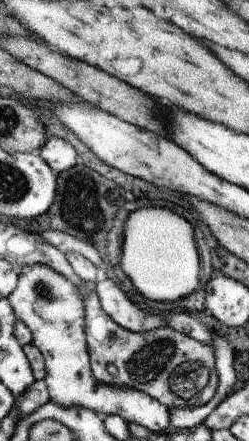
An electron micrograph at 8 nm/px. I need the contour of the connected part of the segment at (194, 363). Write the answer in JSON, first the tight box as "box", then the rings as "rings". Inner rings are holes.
{"box":[83,289,218,410],"rings":[[[94,289],[86,294],[83,303],[88,358],[98,384],[143,392],[168,410],[201,407],[214,398],[218,379],[213,346],[196,342],[170,327],[158,327],[145,333],[127,331],[102,310]],[[109,364],[116,367],[116,376],[108,374]]]}

